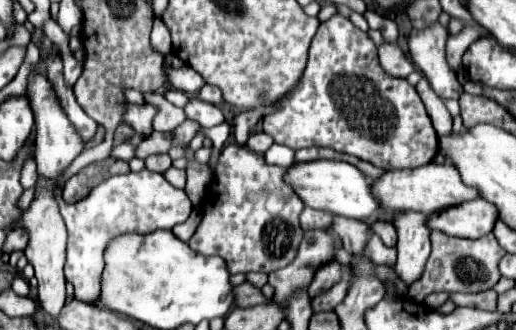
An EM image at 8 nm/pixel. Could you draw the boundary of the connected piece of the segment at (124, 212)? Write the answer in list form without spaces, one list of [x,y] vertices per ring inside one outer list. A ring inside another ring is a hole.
[[[143,168],[139,172],[129,172],[129,174],[123,174],[123,176],[111,176],[105,182],[101,182],[99,186],[95,186],[89,196],[85,196],[83,200],[79,200],[75,204],[67,204],[61,198],[61,190],[55,188],[55,202],[59,206],[59,212],[61,212],[63,220],[65,220],[67,234],[69,234],[65,278],[75,286],[75,298],[83,300],[87,304],[93,304],[93,302],[99,300],[99,294],[101,294],[99,278],[101,278],[103,266],[105,266],[103,254],[105,254],[111,238],[117,238],[121,234],[133,234],[133,232],[135,234],[149,234],[149,232],[155,232],[159,228],[171,230],[175,224],[185,222],[189,218],[189,214],[191,214],[191,200],[187,198],[187,194],[183,190],[171,186],[163,178],[163,174],[151,172],[147,168]]]

